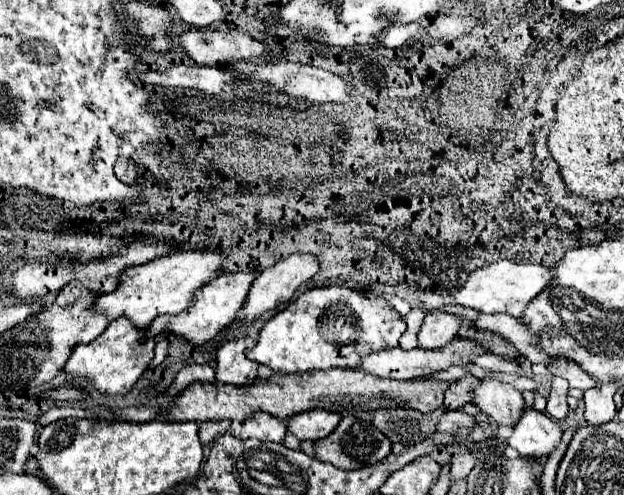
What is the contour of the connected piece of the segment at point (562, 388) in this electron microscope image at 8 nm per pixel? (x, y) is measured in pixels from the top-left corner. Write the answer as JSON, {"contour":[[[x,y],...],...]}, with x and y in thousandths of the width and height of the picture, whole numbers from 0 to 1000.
{"contour":[[[888,760],[888,772],[885,772],[885,788],[881,788],[881,800],[878,800],[878,820],[875,820],[875,832],[888,844],[888,848],[901,848],[907,844],[910,836],[910,812],[907,812],[907,800],[910,800],[910,772],[897,760]]]}

